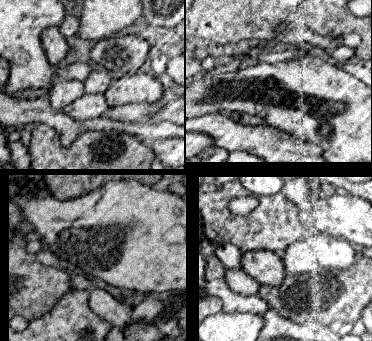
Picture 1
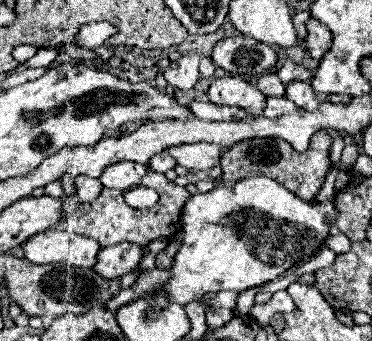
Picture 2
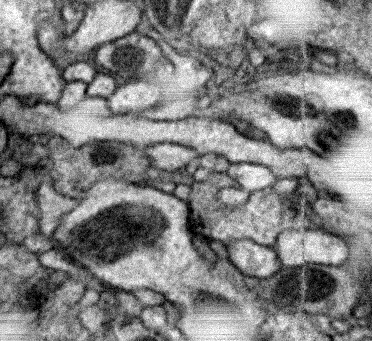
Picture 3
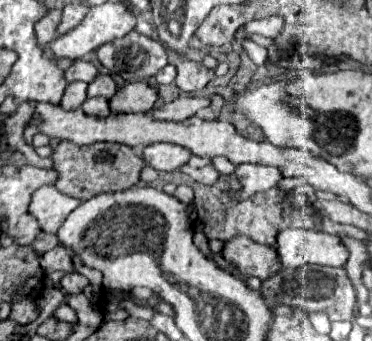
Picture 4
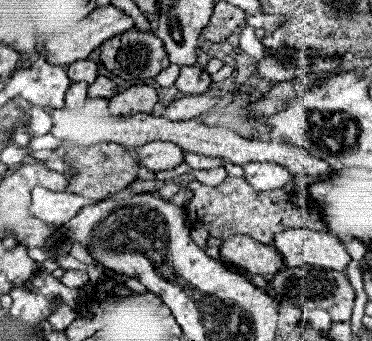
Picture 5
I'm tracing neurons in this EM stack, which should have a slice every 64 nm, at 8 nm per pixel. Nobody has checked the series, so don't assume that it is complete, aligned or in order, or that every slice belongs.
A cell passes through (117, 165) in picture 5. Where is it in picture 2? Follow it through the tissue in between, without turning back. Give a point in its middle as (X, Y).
(302, 174)

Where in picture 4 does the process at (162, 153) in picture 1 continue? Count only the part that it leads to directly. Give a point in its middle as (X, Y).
(164, 157)

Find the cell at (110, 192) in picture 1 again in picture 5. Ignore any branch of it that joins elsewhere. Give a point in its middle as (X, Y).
(222, 313)

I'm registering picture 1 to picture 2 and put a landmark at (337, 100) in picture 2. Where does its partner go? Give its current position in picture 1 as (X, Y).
(31, 98)

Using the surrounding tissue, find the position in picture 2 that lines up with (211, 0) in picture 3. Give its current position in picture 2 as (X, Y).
(160, 0)

